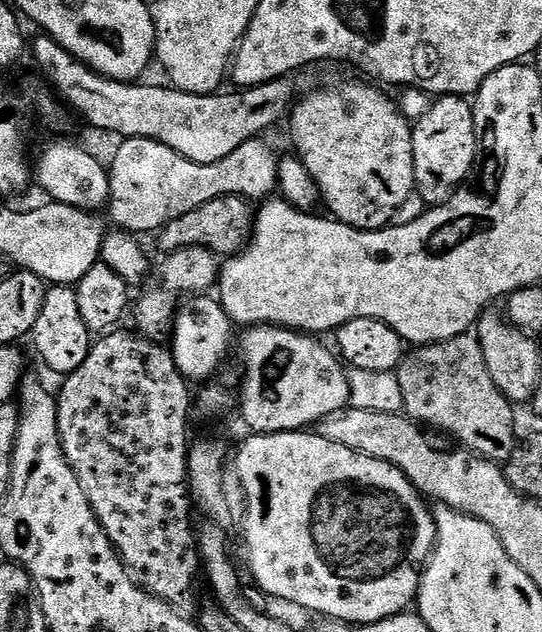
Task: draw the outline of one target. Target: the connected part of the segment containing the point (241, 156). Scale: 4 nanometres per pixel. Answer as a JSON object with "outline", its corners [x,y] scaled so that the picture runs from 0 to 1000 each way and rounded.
{"outline":[[[234,217],[223,228],[210,242],[210,263],[205,259],[199,267],[199,339],[220,364],[242,372],[290,370],[317,347],[332,347],[400,312],[452,312],[483,321],[504,307],[498,304],[513,299],[517,248],[498,237],[491,220],[450,226],[428,245],[382,261],[354,258],[354,252],[339,252],[339,245],[317,239],[317,233],[271,217]]]}

